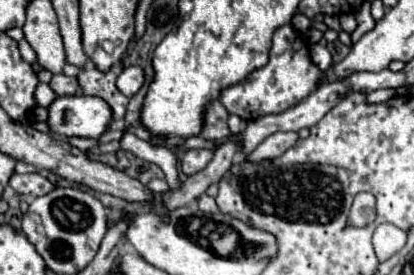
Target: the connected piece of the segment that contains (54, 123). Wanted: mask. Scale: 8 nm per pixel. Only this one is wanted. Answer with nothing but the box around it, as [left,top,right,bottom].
[47,95,111,137]

